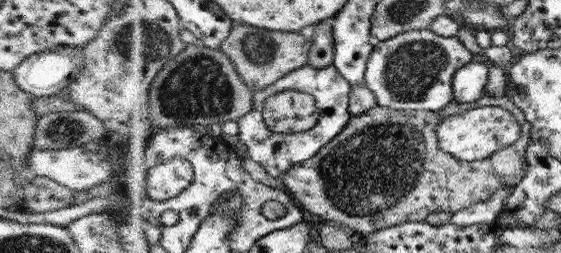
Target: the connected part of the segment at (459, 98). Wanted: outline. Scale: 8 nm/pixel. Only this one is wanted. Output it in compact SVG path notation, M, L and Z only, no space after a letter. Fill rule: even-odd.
M479 58L466 67L455 72L453 88L453 102L474 102L485 93L488 82L488 66L491 64L486 58Z

